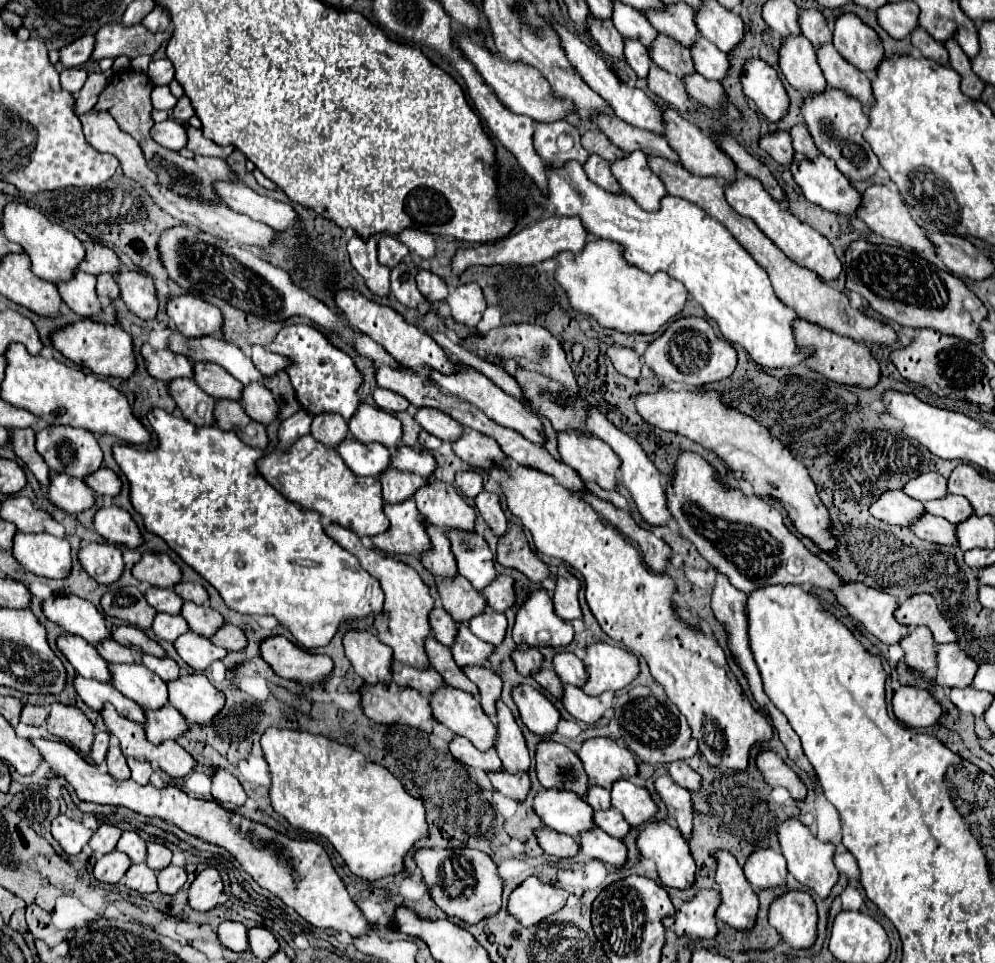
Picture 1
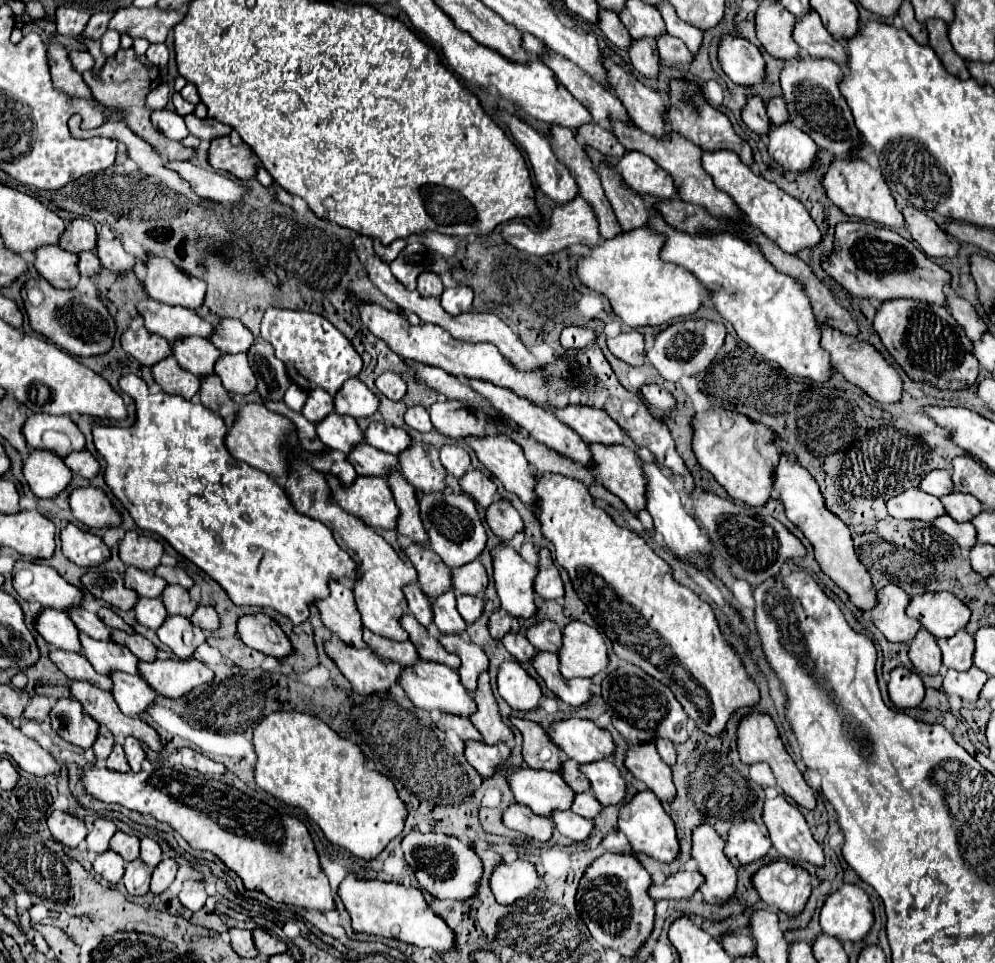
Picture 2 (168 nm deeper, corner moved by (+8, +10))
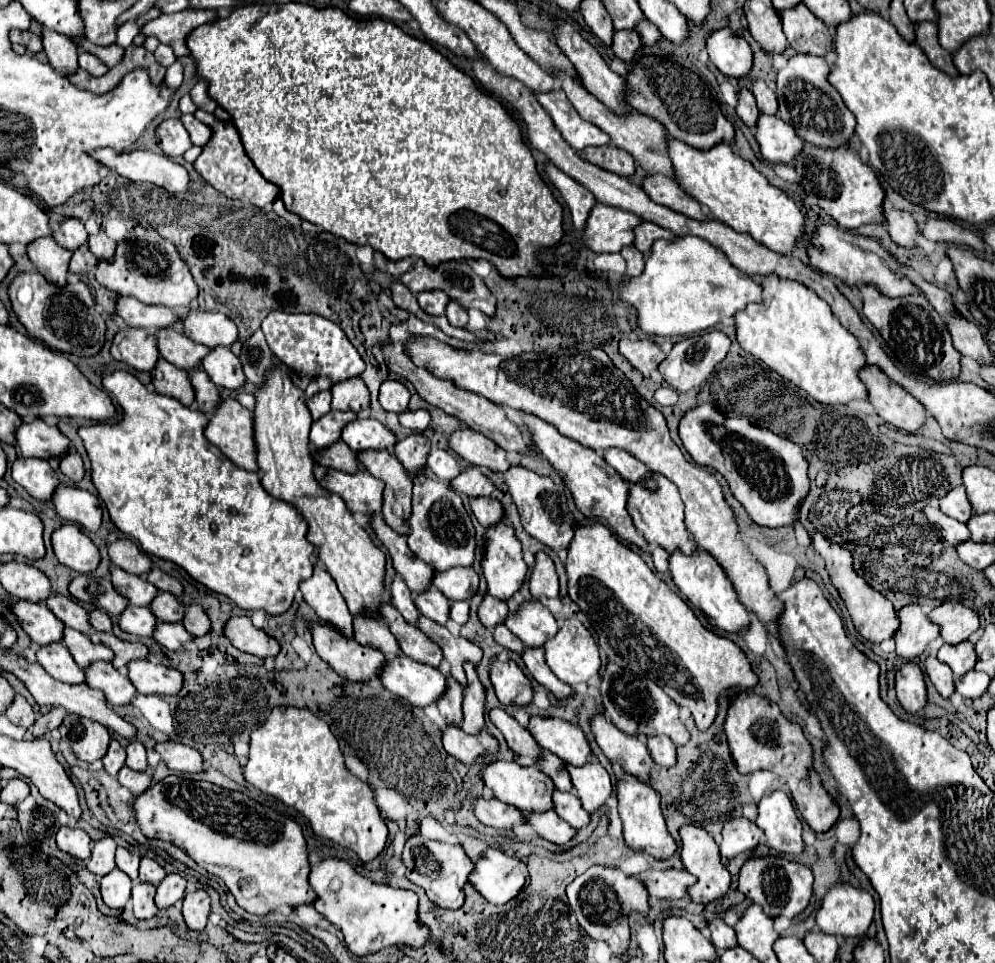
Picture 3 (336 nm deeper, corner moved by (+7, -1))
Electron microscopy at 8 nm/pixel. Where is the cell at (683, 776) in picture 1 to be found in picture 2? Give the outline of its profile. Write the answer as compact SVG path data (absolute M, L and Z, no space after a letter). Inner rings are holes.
M656 740L654 744L656 744L656 748L658 748L660 758L662 758L668 766L672 766L672 764L676 762L676 748L674 748L674 744L672 744L670 740Z

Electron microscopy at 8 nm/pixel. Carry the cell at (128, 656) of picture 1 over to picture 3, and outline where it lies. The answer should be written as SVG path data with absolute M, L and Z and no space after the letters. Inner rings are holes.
M53 595L53 599L49 599L47 607L71 629L81 631L83 635L91 635L93 627L89 623L89 615L83 607L79 607L73 599L63 597L63 595Z

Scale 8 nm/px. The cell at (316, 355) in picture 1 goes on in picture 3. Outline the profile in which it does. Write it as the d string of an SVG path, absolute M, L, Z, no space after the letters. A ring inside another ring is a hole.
M271 311L261 325L265 339L279 361L283 361L293 373L317 377L329 377L331 383L339 383L349 377L359 377L365 371L365 363L357 349L349 343L339 325L313 313L281 313Z

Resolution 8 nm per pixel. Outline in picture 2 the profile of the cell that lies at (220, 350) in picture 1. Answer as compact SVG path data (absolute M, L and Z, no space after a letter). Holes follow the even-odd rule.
M146 298L136 304L136 310L144 318L144 326L154 334L164 336L168 342L180 336L208 338L212 332L210 322L202 320L194 310L184 306L168 306Z

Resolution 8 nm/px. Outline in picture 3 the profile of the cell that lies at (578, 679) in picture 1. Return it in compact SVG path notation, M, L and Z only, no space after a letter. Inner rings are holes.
M541 601L523 603L517 615L509 615L505 625L525 643L525 647L543 647L547 639L557 635L559 627L555 617Z

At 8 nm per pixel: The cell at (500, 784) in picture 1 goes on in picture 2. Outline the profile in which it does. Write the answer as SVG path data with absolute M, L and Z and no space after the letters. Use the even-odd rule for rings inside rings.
M466 740L464 744L464 758L478 770L480 776L492 776L496 766L502 766L510 756L510 748L500 742L500 744L484 744L476 740Z

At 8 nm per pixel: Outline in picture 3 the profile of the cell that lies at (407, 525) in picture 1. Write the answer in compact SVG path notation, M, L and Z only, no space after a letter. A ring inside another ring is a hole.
M317 465L315 477L321 487L337 493L351 513L363 513L367 517L381 513L385 487L379 479L373 479L373 475L369 475L365 469L361 469L357 475L345 475L341 471Z

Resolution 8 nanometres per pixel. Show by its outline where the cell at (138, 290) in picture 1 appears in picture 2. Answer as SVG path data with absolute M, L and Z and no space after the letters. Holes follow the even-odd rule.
M98 238L98 242L96 242L96 254L98 254L102 266L108 268L108 270L112 270L112 272L132 270L132 266L134 266L134 258L124 252L124 248L122 248L122 244L120 244L118 238L112 238L112 240Z

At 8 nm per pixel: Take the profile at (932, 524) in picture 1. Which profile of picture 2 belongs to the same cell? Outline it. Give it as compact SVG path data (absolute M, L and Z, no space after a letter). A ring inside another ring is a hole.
M940 516L938 520L934 520L934 526L940 528L942 532L946 532L948 536L952 536L962 550L976 546L976 528L972 528L970 522L960 524L960 522L952 520L950 516Z

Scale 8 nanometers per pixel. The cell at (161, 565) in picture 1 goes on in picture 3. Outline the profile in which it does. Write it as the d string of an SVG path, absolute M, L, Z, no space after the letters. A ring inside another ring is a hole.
M119 539L109 545L111 561L127 573L145 577L151 571L151 557L141 551L131 539Z

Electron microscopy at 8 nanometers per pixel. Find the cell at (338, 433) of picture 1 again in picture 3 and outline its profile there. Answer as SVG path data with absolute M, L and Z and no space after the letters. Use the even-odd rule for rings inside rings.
M319 391L311 399L307 399L307 407L311 411L311 419L315 421L315 419L321 419L325 413L329 413L331 411L329 403L331 403L331 393L329 391Z

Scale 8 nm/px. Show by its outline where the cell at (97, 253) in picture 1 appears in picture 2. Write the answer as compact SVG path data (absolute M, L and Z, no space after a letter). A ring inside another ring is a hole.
M76 218L64 230L64 236L60 238L60 246L72 254L80 254L82 250L94 250L96 240L98 240L98 234L94 224L84 218Z

